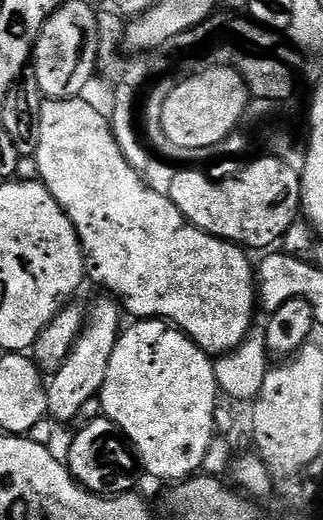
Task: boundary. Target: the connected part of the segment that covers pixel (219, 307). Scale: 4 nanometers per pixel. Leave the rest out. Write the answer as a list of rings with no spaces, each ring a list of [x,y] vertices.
[[[46,102],[43,108],[36,112],[36,147],[34,152],[34,164],[38,167],[37,179],[46,188],[46,193],[54,200],[58,211],[69,221],[74,235],[78,239],[78,245],[82,248],[82,259],[84,261],[84,272],[94,284],[99,284],[102,288],[107,288],[109,295],[116,298],[126,312],[135,321],[140,320],[163,320],[167,324],[189,336],[203,352],[207,354],[227,354],[232,353],[241,344],[245,343],[247,337],[251,335],[250,323],[254,320],[254,304],[256,308],[256,272],[246,261],[247,253],[239,248],[237,244],[228,244],[224,240],[217,240],[214,236],[209,236],[206,232],[200,232],[196,228],[191,228],[189,224],[183,222],[176,210],[174,203],[170,201],[169,195],[153,192],[146,188],[146,184],[137,176],[135,169],[129,160],[123,156],[118,149],[118,143],[114,138],[114,130],[110,126],[109,119],[105,115],[101,116],[90,104],[78,104],[82,102]]]

